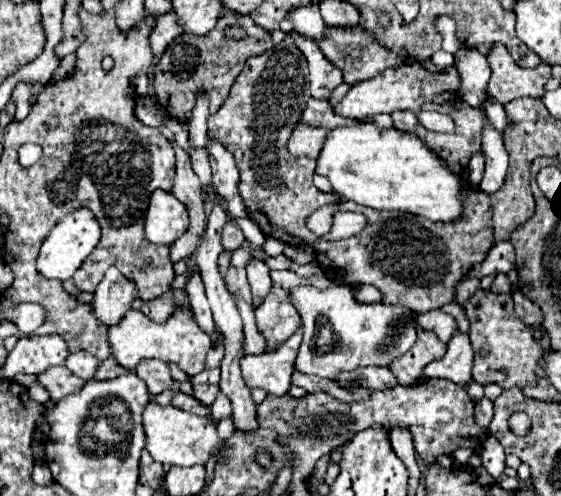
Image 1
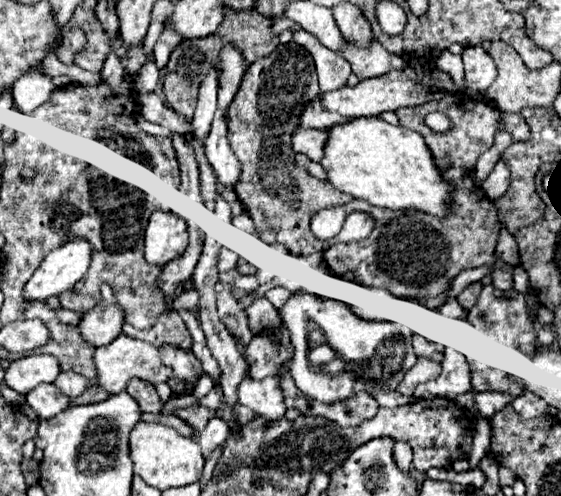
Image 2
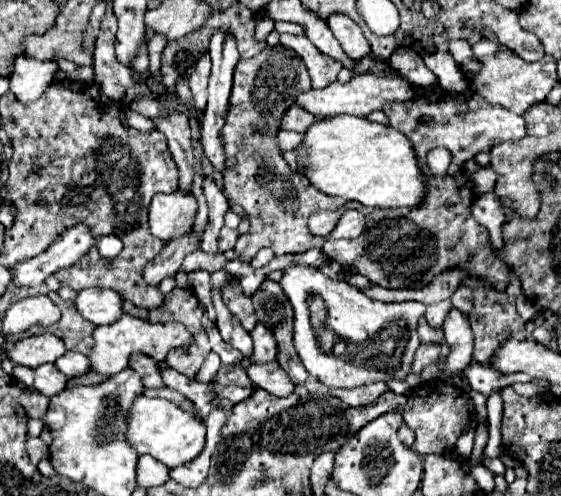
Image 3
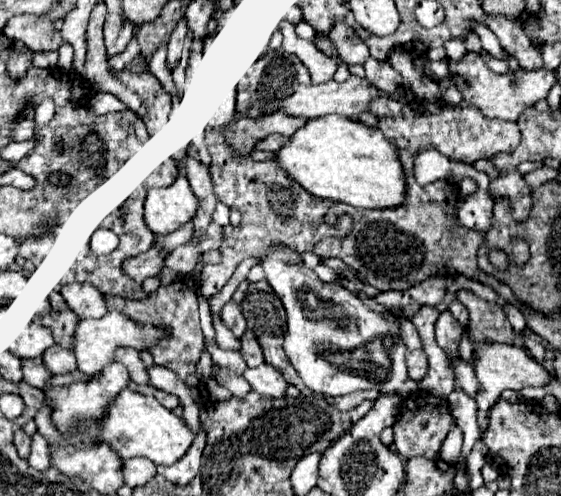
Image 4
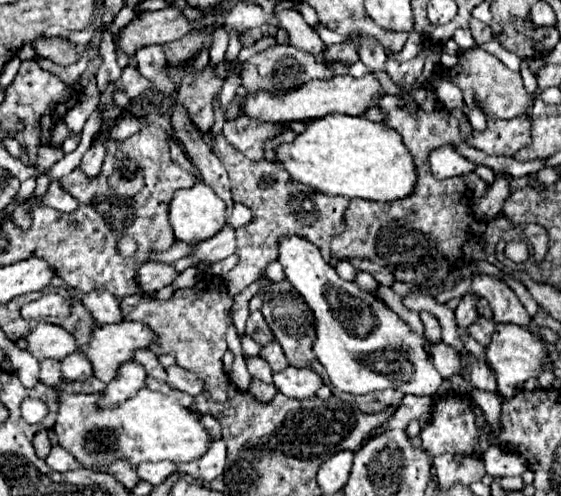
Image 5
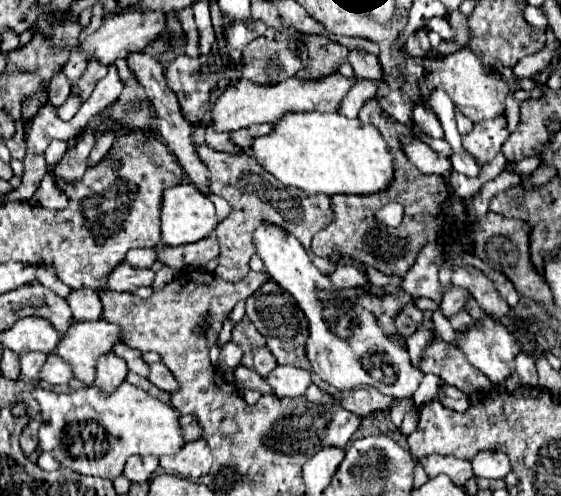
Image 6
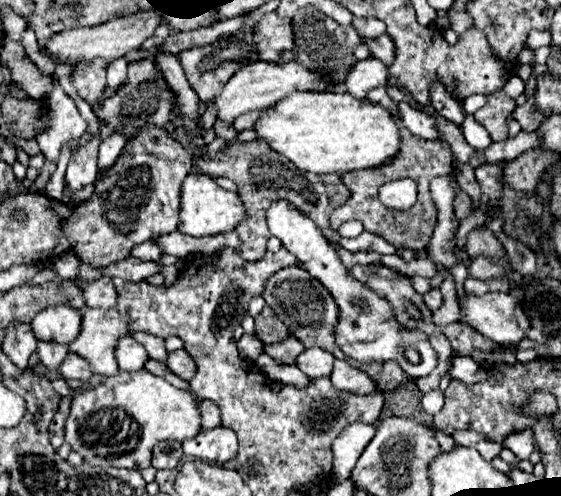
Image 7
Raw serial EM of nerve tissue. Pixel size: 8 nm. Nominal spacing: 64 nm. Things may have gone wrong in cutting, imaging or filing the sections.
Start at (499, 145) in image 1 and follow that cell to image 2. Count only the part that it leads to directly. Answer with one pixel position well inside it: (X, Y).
(499, 180)

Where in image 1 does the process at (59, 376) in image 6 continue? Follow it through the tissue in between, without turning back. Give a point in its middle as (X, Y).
(84, 365)

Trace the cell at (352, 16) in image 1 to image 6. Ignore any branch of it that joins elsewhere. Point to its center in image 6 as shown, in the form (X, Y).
(367, 66)

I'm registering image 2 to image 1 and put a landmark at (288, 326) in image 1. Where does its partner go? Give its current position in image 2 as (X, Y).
(284, 347)

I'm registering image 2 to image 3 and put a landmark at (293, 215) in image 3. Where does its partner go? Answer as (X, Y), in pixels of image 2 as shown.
(299, 216)

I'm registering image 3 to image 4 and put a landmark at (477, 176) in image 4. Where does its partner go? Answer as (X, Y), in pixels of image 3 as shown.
(484, 170)

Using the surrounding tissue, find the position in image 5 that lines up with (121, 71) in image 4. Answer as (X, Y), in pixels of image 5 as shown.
(153, 89)

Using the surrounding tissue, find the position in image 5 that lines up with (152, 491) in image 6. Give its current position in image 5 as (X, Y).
(166, 492)

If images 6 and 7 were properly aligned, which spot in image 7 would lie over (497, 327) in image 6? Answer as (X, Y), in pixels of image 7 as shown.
(519, 300)

